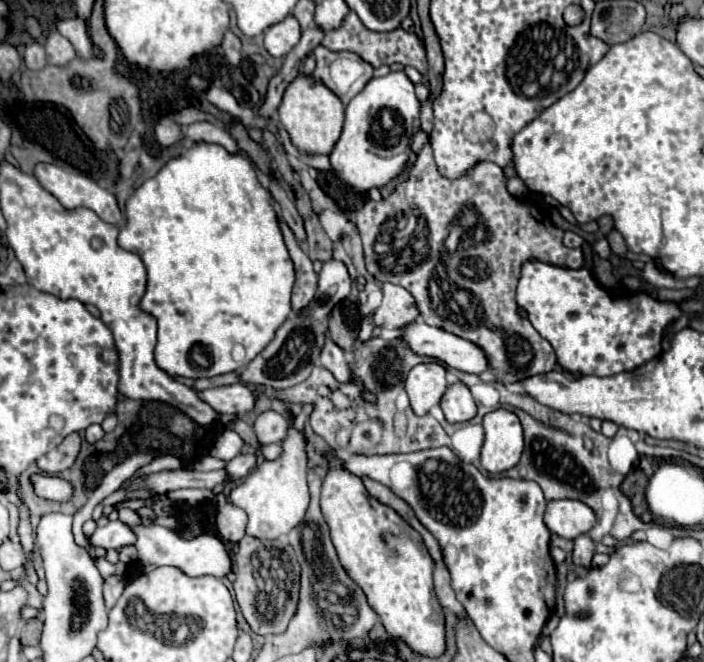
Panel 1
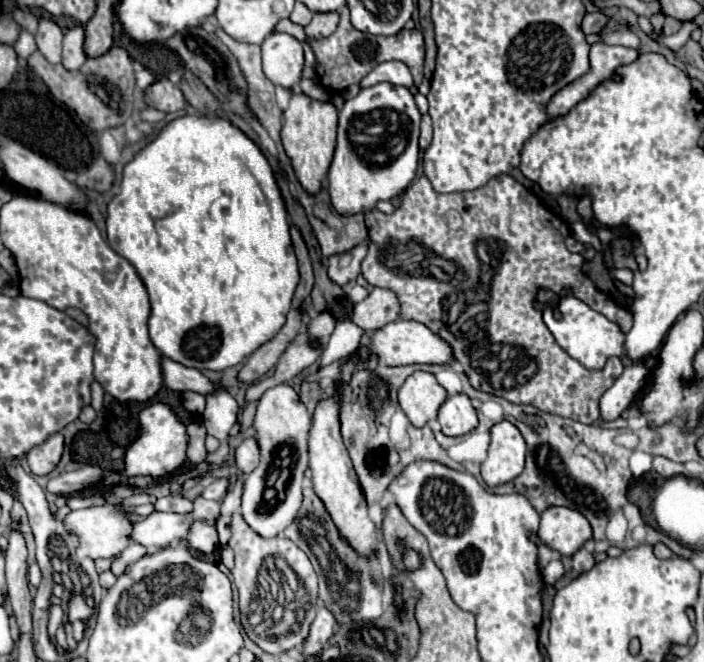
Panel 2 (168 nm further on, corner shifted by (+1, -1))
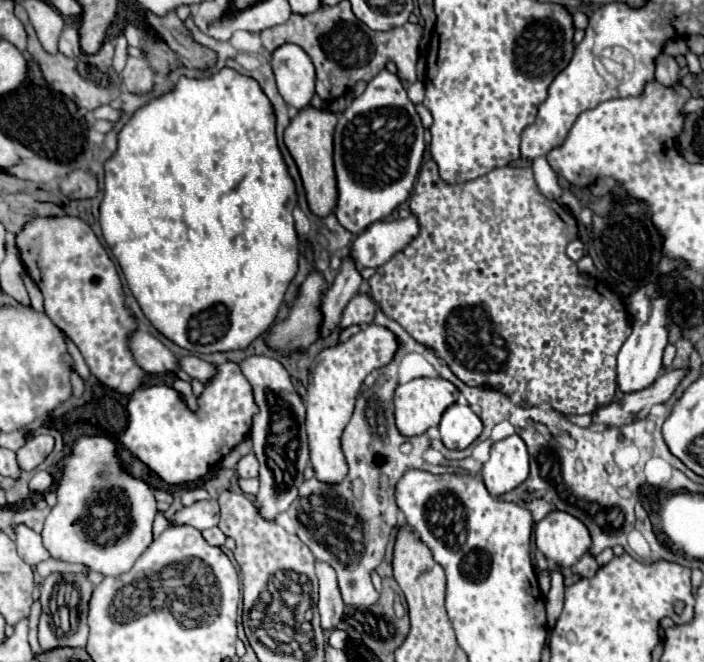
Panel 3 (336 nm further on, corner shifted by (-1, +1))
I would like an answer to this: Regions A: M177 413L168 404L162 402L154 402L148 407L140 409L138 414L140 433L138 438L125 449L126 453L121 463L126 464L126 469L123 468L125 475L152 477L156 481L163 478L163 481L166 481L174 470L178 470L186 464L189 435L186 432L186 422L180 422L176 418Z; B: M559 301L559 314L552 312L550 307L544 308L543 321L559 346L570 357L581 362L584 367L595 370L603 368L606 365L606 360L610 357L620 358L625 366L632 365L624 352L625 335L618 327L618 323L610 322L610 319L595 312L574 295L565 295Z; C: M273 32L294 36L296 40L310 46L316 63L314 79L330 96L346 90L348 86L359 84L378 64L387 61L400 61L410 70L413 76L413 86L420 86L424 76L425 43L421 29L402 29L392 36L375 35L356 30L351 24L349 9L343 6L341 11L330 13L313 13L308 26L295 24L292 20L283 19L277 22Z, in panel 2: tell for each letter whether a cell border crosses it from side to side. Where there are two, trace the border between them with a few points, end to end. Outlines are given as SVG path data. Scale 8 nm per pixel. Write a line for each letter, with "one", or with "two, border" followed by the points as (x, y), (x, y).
A: one
B: one
C: two, border (340, 12), (338, 24), (329, 35), (312, 38), (305, 33), (304, 27)

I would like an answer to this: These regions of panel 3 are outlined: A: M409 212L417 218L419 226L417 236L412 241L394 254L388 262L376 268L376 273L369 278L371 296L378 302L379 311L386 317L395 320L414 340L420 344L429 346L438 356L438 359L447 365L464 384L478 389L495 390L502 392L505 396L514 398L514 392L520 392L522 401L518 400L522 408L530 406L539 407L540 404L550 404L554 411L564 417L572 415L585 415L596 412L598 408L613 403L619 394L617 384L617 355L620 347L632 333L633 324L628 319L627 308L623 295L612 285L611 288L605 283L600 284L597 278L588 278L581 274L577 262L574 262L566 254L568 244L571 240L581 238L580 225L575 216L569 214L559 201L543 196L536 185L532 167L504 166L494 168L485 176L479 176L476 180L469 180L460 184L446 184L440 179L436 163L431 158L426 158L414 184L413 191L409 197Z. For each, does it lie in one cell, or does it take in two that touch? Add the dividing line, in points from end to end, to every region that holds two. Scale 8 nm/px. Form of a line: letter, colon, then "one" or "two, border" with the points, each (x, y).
A: one

